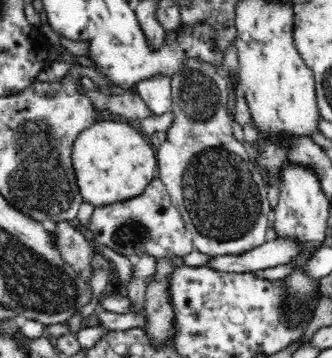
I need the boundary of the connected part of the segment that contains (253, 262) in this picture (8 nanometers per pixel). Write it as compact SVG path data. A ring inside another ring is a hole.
M271 236L260 247L242 255L221 255L210 258L203 265L216 272L255 272L288 263L300 251L297 241L285 241Z

